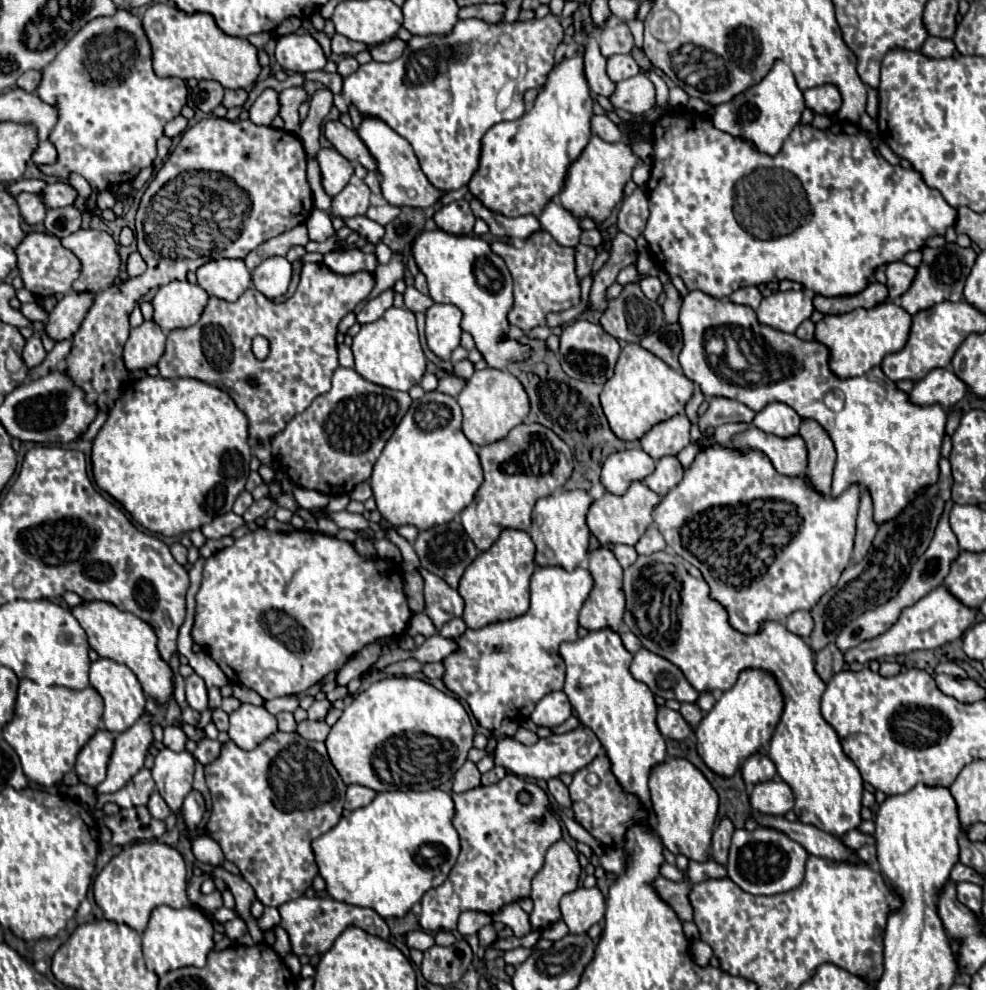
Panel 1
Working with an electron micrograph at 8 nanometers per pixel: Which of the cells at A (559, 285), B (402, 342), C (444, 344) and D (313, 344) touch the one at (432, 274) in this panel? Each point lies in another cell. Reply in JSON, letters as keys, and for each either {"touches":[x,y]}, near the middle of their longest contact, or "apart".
{"A":{"touches":[511,277]},"B":"apart","C":{"touches":[459,311]},"D":"apart"}

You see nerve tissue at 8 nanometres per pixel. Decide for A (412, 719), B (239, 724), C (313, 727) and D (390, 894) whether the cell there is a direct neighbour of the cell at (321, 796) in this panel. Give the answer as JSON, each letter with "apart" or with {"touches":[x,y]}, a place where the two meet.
{"A":{"touches":[333,765]},"B":{"touches":[255,746]},"C":{"touches":[308,739]},"D":{"touches":[318,837]}}

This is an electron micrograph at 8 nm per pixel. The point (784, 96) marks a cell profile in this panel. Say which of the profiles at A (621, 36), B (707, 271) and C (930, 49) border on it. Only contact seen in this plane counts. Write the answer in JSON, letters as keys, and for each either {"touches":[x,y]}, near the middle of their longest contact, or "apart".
{"A":"apart","B":{"touches":[751,141]},"C":"apart"}

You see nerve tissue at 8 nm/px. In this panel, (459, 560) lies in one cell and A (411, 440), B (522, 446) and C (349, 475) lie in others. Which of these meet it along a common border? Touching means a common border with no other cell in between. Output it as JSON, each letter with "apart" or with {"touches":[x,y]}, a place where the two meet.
{"A":{"touches":[438,525]},"B":{"touches":[467,534]},"C":"apart"}

